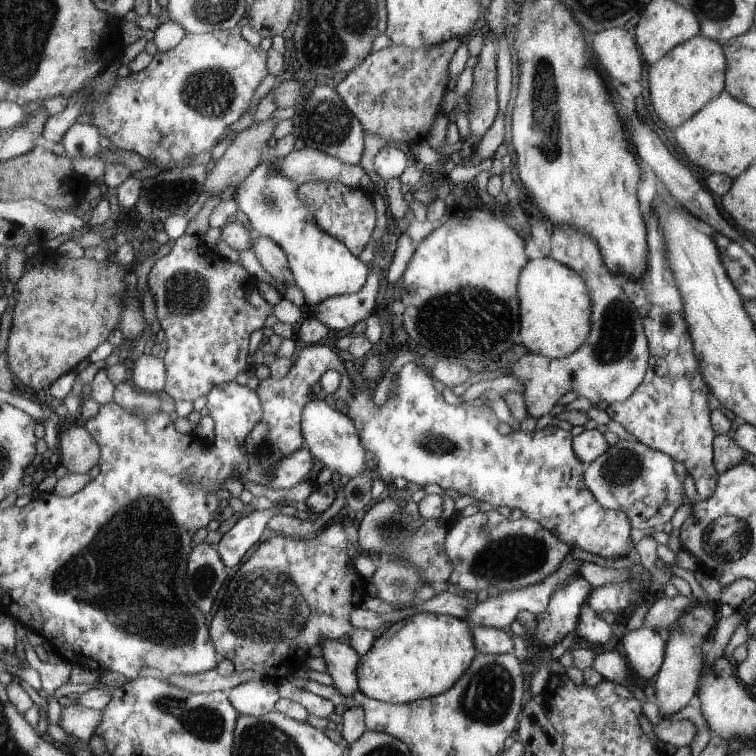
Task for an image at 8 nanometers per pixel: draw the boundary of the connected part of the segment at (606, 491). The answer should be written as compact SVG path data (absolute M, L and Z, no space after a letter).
M635 438L618 439L614 446L610 445L604 454L589 463L585 481L603 507L624 511L637 530L645 531L654 526L661 529L685 504L684 486L674 470L674 461L668 454L654 450Z

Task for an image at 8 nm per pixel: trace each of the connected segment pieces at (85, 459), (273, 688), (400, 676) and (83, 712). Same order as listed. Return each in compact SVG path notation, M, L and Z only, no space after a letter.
M79 422L62 432L57 449L61 463L69 473L87 473L100 460L101 450L91 434Z
M250 679L238 686L234 686L227 691L229 694L230 702L232 706L236 708L240 716L244 714L250 716L262 716L268 714L275 710L276 701L281 698L277 685L275 685L271 680L264 679Z
M416 612L396 622L375 639L371 650L360 655L356 668L358 691L368 699L408 704L446 692L473 664L477 656L472 625L467 619Z
M64 703L59 725L69 734L76 736L82 742L89 742L94 733L94 728L100 724L100 710L84 708L78 704Z

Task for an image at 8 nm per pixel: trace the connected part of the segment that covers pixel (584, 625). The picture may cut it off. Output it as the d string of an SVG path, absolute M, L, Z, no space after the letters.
M588 604L581 608L579 623L576 628L580 638L583 638L592 644L592 647L611 646L618 637L618 627L608 624L604 619L598 616Z

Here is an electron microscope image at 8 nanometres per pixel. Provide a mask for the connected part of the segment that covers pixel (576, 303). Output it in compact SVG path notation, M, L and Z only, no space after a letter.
M552 257L530 259L522 269L521 284L522 345L531 353L551 359L569 357L590 336L592 306L588 286L572 267Z

